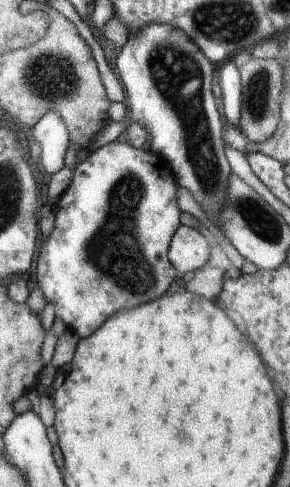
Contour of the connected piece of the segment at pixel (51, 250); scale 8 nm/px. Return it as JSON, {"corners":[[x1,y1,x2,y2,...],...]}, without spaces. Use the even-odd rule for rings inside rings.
{"corners":[[116,140,96,148,74,169,70,185,58,198,57,205,54,207,56,214,54,229,50,233,50,237,48,237,46,243,40,249,40,255,38,255,38,261,36,261,36,279,47,301,54,303,55,315,64,321,66,327,78,334,79,339,92,335,94,331,116,312,142,305,142,303,152,301,164,295,168,287,174,283,174,279,179,276,177,269,172,265,168,255,171,239,181,224,180,213,182,211,178,205,177,191,178,185,171,174,170,165,168,165,167,160,151,150,138,149,133,145,120,143,120,141]]}

